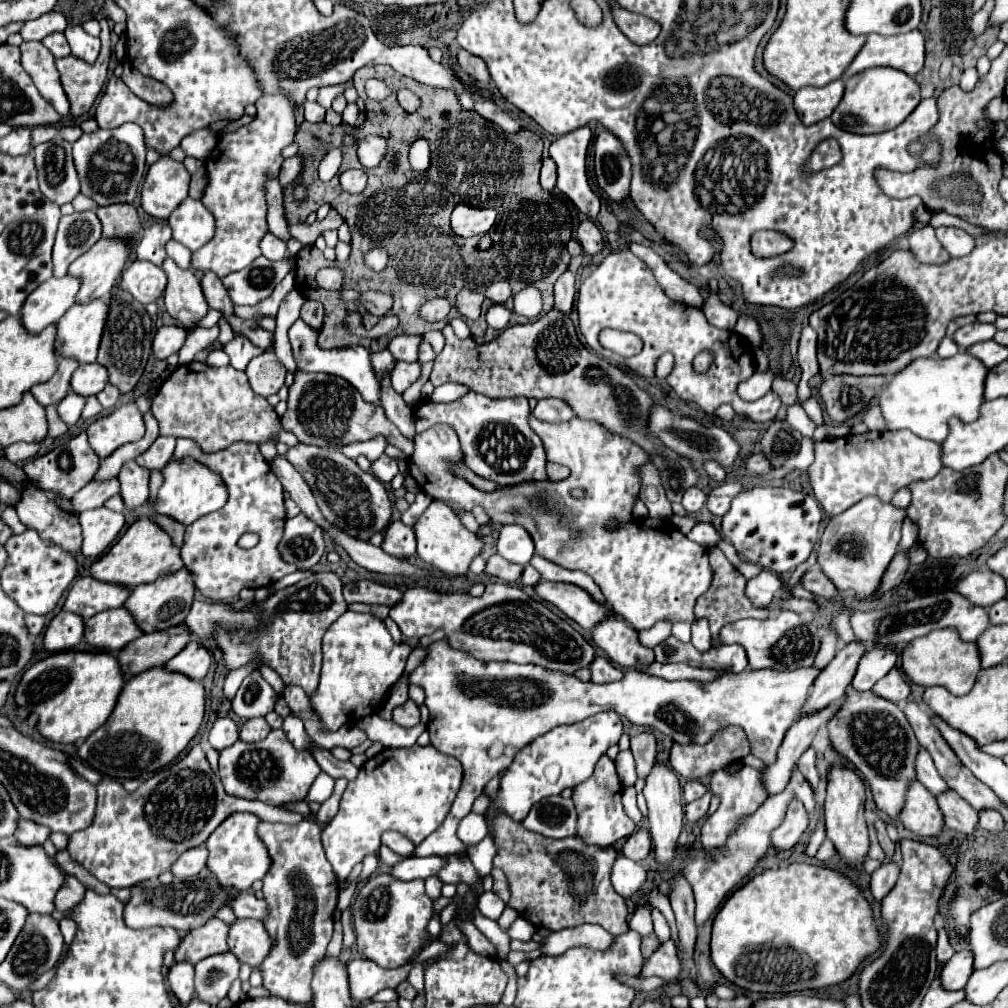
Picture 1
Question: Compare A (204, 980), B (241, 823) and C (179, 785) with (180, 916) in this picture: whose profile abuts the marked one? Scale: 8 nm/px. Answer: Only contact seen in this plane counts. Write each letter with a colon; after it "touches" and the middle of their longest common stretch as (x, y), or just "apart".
A: apart
B: touches (219, 882)
C: touches (143, 880)

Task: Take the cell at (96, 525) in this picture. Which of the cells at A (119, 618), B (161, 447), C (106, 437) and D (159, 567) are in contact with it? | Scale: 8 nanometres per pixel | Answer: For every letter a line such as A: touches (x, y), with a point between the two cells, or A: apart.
A: apart
B: apart
C: apart
D: touches (105, 551)

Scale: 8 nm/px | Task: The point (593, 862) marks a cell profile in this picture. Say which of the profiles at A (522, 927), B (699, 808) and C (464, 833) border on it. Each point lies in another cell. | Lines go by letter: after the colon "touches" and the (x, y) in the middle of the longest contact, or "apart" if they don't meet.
A: touches (529, 921)
B: apart
C: touches (488, 825)

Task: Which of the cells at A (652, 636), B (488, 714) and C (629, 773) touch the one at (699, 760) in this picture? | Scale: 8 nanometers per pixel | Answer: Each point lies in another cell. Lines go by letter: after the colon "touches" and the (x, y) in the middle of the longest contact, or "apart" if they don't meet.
A: apart
B: touches (715, 733)
C: apart

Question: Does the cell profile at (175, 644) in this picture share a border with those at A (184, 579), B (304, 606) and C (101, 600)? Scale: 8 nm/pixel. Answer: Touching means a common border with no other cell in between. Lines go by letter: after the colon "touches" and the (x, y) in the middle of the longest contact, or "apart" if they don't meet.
A: touches (164, 629)
B: touches (188, 629)
C: apart

